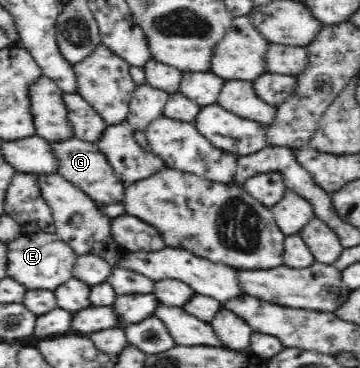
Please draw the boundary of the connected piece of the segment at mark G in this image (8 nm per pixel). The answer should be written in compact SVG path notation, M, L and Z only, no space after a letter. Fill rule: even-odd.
M72 137L64 142L50 142L50 148L56 156L57 174L64 177L72 185L80 188L100 210L100 214L104 214L109 218L118 217L126 214L124 210L124 189L126 184L118 180L113 173L113 167L106 161L106 156L94 146L92 142L83 141Z

